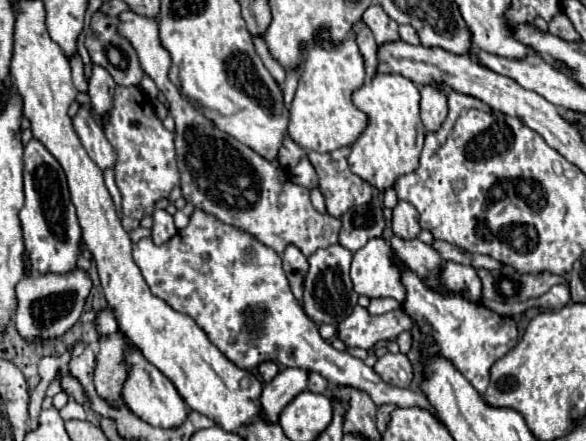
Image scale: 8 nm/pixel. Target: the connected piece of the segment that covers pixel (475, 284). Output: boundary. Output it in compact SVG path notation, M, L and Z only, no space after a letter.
M447 261L443 267L443 283L449 291L465 291L465 299L479 301L481 299L481 279L473 267L465 267L453 261Z

